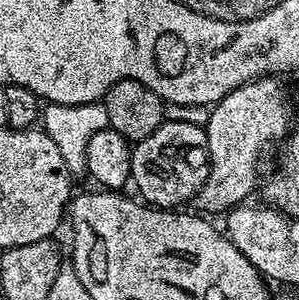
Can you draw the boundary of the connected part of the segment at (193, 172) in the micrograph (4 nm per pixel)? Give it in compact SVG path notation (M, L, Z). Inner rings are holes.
M177 119L174 123L162 121L159 129L145 139L136 140L132 148L131 183L137 186L136 194L146 204L157 209L180 208L187 199L192 200L200 191L209 172L209 146L204 126L184 123Z

